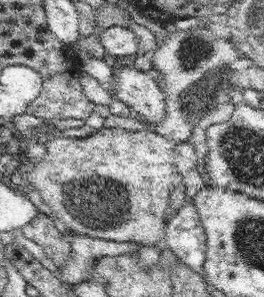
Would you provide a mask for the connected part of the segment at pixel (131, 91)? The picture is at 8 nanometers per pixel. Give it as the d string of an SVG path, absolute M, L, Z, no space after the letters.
M121 67L113 73L116 81L116 97L121 103L133 107L137 118L156 127L165 119L165 96L152 75L134 67Z

